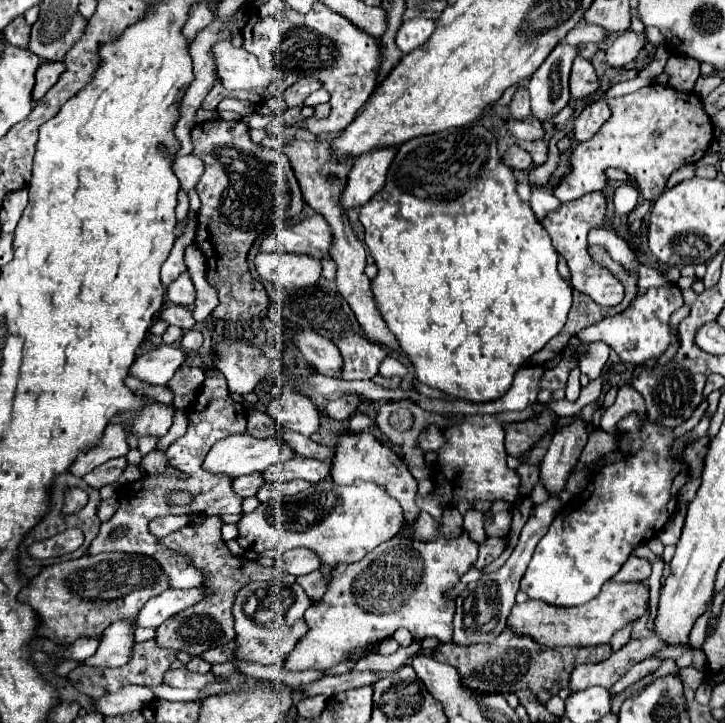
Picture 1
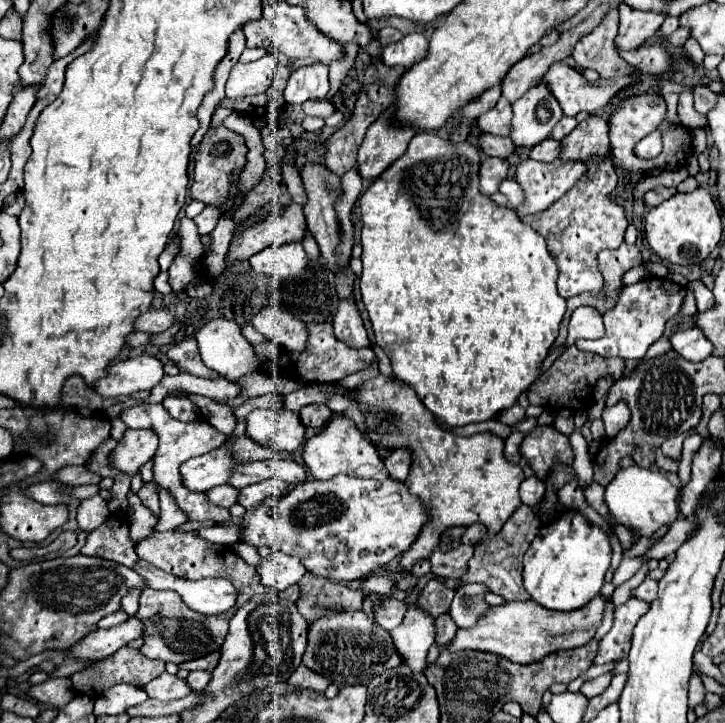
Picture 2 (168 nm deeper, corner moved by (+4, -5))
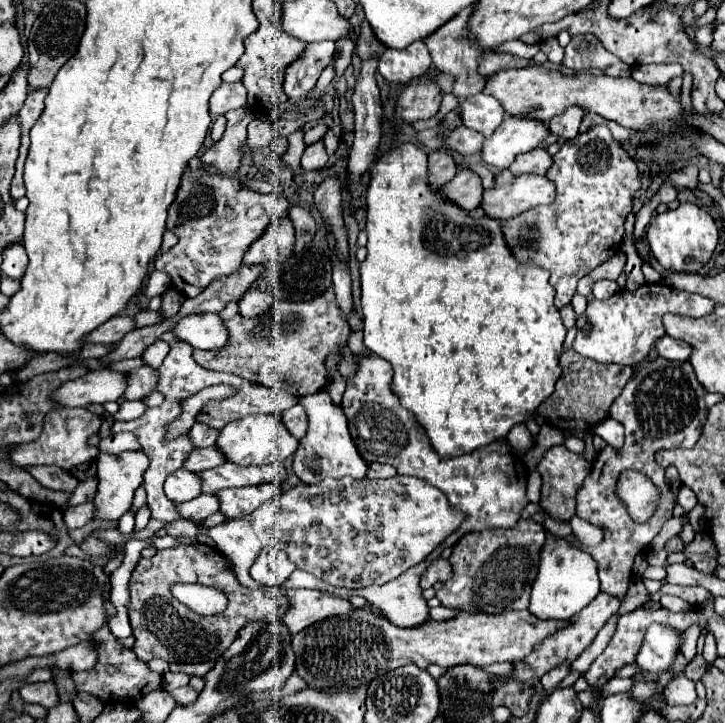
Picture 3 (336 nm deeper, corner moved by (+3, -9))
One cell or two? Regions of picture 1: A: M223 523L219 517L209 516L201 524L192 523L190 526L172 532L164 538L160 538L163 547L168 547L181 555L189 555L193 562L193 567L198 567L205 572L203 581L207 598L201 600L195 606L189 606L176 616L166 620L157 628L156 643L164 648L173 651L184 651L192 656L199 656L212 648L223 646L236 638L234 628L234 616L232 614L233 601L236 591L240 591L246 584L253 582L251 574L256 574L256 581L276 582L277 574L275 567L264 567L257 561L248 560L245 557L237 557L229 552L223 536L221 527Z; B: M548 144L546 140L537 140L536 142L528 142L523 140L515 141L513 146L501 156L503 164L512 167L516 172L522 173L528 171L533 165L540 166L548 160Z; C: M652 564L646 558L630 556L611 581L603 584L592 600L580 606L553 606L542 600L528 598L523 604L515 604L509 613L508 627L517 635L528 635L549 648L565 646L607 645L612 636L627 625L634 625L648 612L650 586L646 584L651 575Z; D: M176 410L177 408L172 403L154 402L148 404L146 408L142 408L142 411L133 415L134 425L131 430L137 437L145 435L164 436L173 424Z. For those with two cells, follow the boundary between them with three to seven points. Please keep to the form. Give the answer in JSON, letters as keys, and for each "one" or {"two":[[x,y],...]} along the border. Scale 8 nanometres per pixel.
{"A":"one","B":{"two":[[515,144],[519,144],[530,154],[533,164]]},"C":{"two":[[610,581],[628,581],[645,582]]},"D":"one"}

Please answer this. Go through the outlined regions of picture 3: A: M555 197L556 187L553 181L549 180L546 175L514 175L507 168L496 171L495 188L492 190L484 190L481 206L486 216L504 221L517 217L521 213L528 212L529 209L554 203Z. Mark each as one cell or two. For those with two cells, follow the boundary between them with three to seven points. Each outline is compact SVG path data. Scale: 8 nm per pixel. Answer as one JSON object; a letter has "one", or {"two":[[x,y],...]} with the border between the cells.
{"A":"one"}

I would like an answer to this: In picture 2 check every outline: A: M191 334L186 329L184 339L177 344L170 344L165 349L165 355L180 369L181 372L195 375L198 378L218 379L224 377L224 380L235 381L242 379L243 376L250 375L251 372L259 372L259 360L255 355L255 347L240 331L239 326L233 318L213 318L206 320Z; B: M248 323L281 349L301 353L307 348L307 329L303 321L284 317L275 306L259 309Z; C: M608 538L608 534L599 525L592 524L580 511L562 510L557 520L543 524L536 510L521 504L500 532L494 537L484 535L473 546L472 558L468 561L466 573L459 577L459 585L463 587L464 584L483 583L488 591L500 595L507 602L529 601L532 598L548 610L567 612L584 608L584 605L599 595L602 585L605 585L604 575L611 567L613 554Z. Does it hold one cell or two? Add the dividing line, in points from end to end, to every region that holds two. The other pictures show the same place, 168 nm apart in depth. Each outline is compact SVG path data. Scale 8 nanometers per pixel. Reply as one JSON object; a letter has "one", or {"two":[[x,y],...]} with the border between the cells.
{"A":{"two":[[195,334],[194,338],[200,358],[220,375]]},"B":"one","C":{"two":[[543,524],[529,543],[522,558],[522,586],[531,597]]}}

